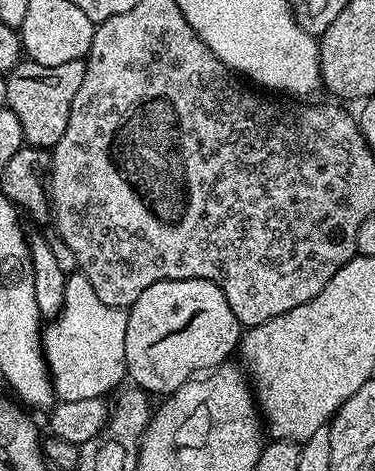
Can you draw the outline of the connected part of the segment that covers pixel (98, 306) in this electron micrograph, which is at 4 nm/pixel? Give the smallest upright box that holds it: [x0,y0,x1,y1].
[43,272,127,402]

